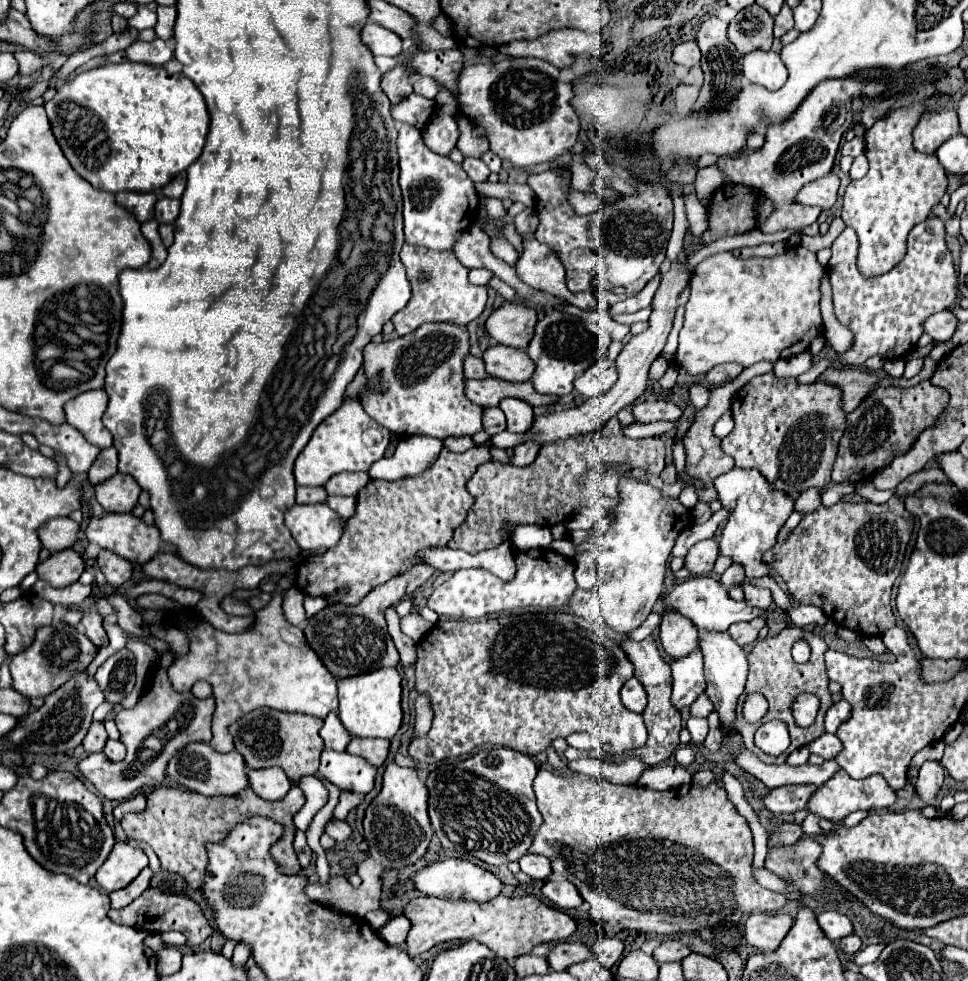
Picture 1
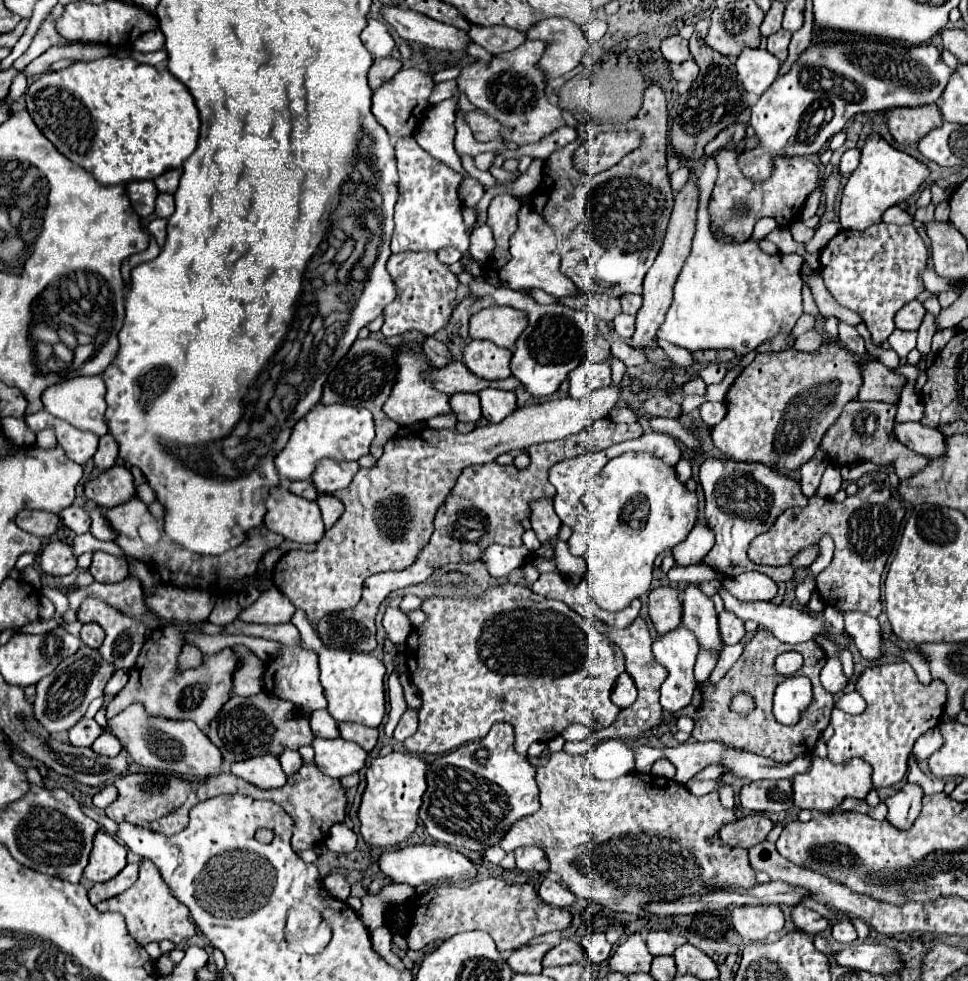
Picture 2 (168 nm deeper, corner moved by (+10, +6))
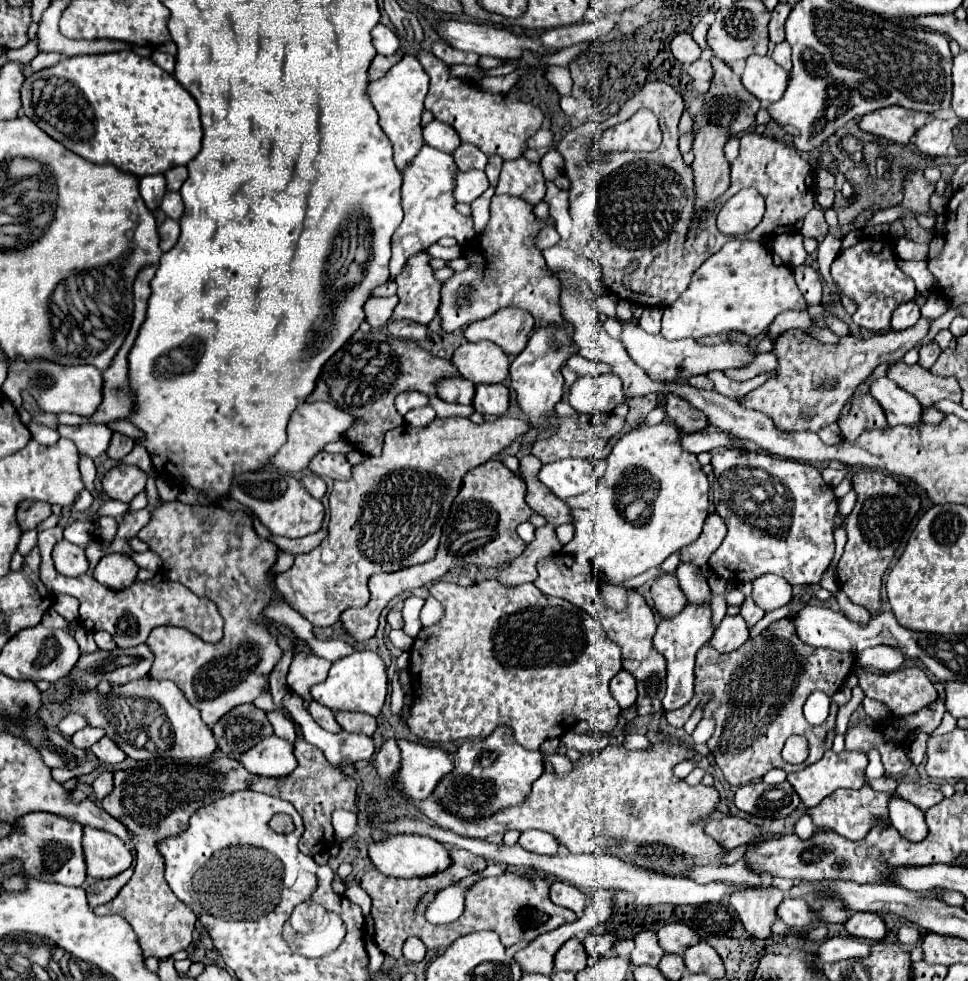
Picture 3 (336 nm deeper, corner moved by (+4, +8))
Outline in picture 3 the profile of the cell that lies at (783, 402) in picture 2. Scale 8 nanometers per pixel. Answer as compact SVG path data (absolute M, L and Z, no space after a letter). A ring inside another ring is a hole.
M921 318L915 326L901 332L889 330L867 340L847 334L839 338L837 344L817 342L803 330L787 330L773 344L773 354L777 356L775 376L771 376L763 386L751 390L743 398L743 406L747 410L767 414L781 432L819 432L839 420L845 400L879 364L899 362L929 334L931 324L933 320Z

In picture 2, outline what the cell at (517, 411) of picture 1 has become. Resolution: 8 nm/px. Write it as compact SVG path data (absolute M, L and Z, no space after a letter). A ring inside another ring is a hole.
M487 388L487 390L479 392L479 398L481 398L481 412L483 412L483 416L489 422L495 422L495 424L505 420L517 408L515 392Z

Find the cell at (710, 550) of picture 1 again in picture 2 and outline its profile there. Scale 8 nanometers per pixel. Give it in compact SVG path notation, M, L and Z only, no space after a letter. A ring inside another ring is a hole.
M695 524L685 542L673 548L673 556L677 566L691 566L703 562L705 554L713 548L713 530L707 524Z

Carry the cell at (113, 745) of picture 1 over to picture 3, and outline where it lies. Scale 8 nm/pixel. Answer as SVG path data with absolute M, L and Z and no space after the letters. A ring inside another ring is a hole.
M103 736L97 744L93 744L91 752L105 764L119 764L125 760L125 752L107 736Z

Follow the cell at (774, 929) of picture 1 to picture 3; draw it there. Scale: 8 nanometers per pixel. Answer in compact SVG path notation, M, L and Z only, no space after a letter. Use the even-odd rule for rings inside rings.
M769 884L749 888L743 892L735 892L729 898L729 904L735 908L739 914L739 920L743 922L745 930L753 938L769 938L771 936L771 926L777 920L777 906L785 894Z

